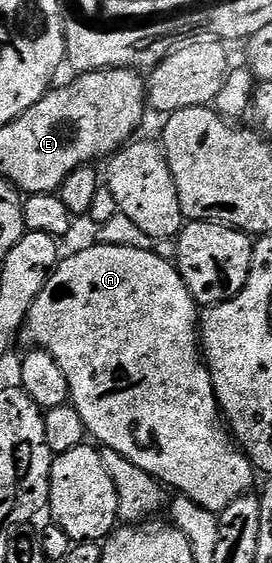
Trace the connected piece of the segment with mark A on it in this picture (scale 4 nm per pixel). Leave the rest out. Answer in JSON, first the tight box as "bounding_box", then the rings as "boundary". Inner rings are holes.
{"bounding_box":[24,247,256,513],"boundary":[[[86,247],[83,251],[68,256],[67,259],[65,256],[52,273],[52,277],[48,277],[48,285],[40,289],[40,297],[32,301],[32,309],[26,318],[24,335],[34,342],[31,344],[35,348],[48,352],[56,361],[56,365],[64,369],[64,377],[68,377],[70,386],[70,403],[80,413],[80,417],[84,417],[87,432],[93,438],[95,435],[102,447],[120,453],[125,459],[132,461],[132,465],[153,475],[159,483],[167,488],[175,487],[173,490],[177,494],[186,495],[192,501],[196,501],[196,505],[215,513],[220,513],[228,505],[232,505],[232,501],[236,501],[253,488],[250,486],[254,483],[256,468],[246,456],[246,452],[236,445],[231,432],[224,426],[224,416],[218,406],[210,370],[206,367],[205,358],[200,350],[199,304],[195,303],[188,293],[177,266],[171,260],[160,258],[153,250],[141,251],[138,247]]]}

